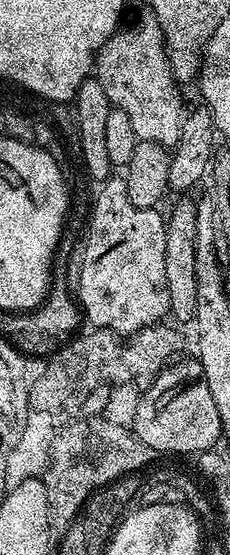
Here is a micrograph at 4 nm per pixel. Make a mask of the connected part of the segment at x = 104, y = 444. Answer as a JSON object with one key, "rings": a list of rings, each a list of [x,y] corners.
{"rings":[[[105,416],[80,417],[67,422],[63,429],[50,443],[47,448],[46,466],[40,478],[46,488],[48,520],[51,521],[53,532],[62,535],[80,511],[82,505],[87,502],[89,496],[99,488],[144,468],[154,459],[158,459],[160,453],[137,437],[129,426],[116,424]]]}

